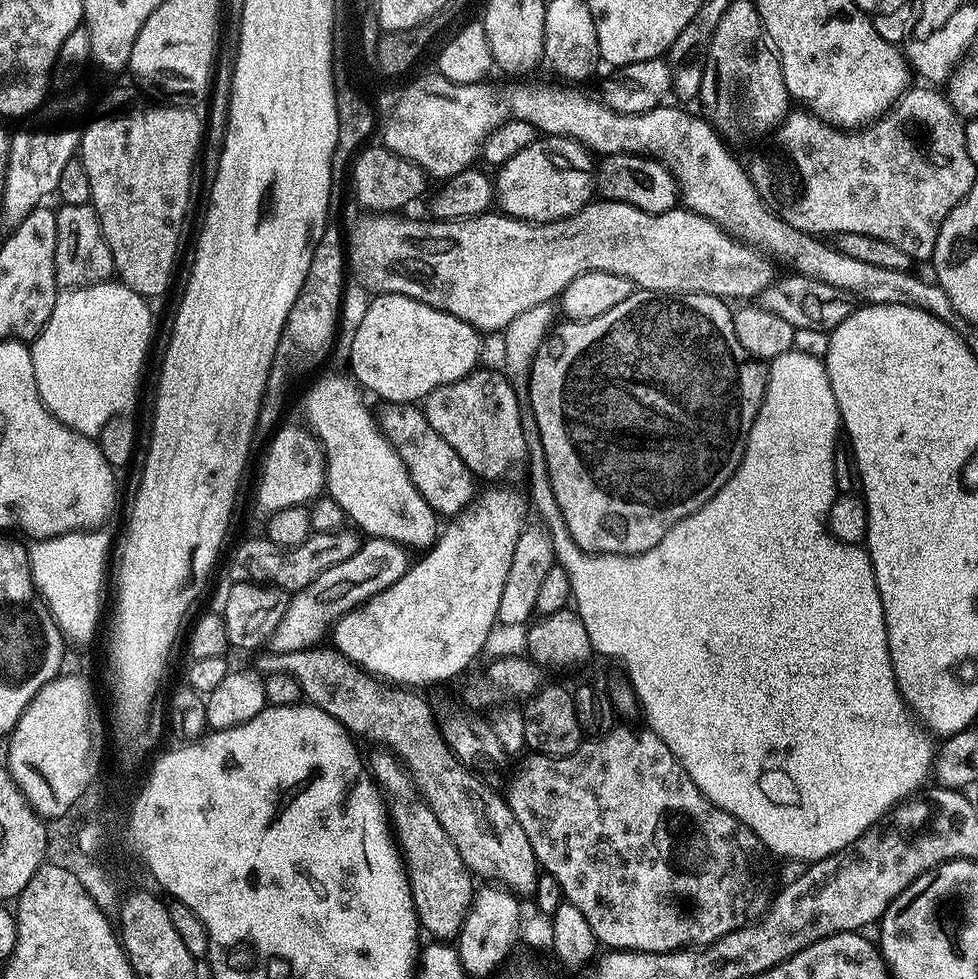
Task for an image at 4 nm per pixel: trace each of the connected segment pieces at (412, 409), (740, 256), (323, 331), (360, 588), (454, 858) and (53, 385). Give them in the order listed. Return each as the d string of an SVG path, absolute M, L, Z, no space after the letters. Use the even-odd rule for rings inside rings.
M389 403L384 409L384 413L379 413L378 423L384 436L408 467L418 494L426 498L428 505L436 511L437 517L459 516L473 503L472 495L476 492L476 484L478 485L477 477L472 475L466 462L462 462L462 458L454 454L454 446L450 446L446 438L442 438L438 430L434 430L434 426L430 426L426 414L419 407L411 403Z
M597 199L590 202L582 210L578 210L573 216L567 216L565 220L552 220L548 224L530 224L526 220L516 220L513 216L503 214L485 214L483 216L473 216L470 220L438 220L427 218L428 220L407 220L404 214L368 214L365 220L356 228L356 256L360 259L360 264L364 267L364 272L368 275L370 283L381 293L392 293L394 295L406 295L418 302L429 304L440 311L449 312L455 318L465 320L481 334L487 332L499 333L504 330L512 319L517 318L524 310L529 310L535 304L546 304L555 301L578 274L587 272L609 272L619 276L627 276L637 289L654 292L657 294L679 294L682 292L693 292L694 294L706 294L707 296L718 296L725 302L740 300L736 302L748 302L751 298L759 297L761 292L766 291L774 283L772 277L772 264L767 260L759 247L745 244L737 239L731 232L727 232L720 225L714 223L710 218L698 215L697 212L690 212L683 206L672 208L668 212L643 212L629 204L623 204L617 200Z
M339 227L328 240L317 240L314 258L310 262L310 270L302 290L298 294L300 304L294 302L296 312L290 310L286 318L286 326L280 335L276 353L272 359L272 368L268 377L272 384L266 382L264 388L272 388L272 396L268 396L268 404L260 404L260 413L256 419L256 428L252 431L252 443L256 446L267 445L274 429L276 419L280 416L280 407L284 404L284 391L288 388L288 379L291 376L300 376L311 368L316 368L328 356L332 348L332 339L336 336L336 323L340 320L340 303L344 300L344 257L345 245L336 248L336 233Z
M373 536L365 539L357 547L346 562L338 562L338 566L330 566L310 586L301 592L291 593L286 614L282 614L282 622L278 622L278 630L274 630L270 641L273 652L289 652L290 650L307 650L317 647L320 638L335 625L341 616L353 612L360 604L365 604L372 596L386 590L410 567L409 549L403 544L388 540L385 536Z
M380 751L372 756L370 772L386 801L386 815L395 843L402 853L404 870L408 873L408 885L412 891L419 927L423 931L425 928L432 935L429 937L437 941L451 941L459 937L460 927L464 925L468 907L472 904L473 873L468 871L466 862L462 862L462 854L458 854L446 830L442 830L432 807L416 789L411 773L391 751Z
M105 282L102 284L87 284L85 288L70 288L61 291L54 302L54 310L50 310L50 318L36 339L31 341L32 365L34 366L34 382L44 407L59 424L65 424L82 436L99 437L100 431L116 416L127 413L128 407L136 400L136 387L140 384L140 371L144 368L144 359L148 356L148 348L154 344L154 329L152 330L152 312L148 309L149 301L130 290L125 284L119 282Z

